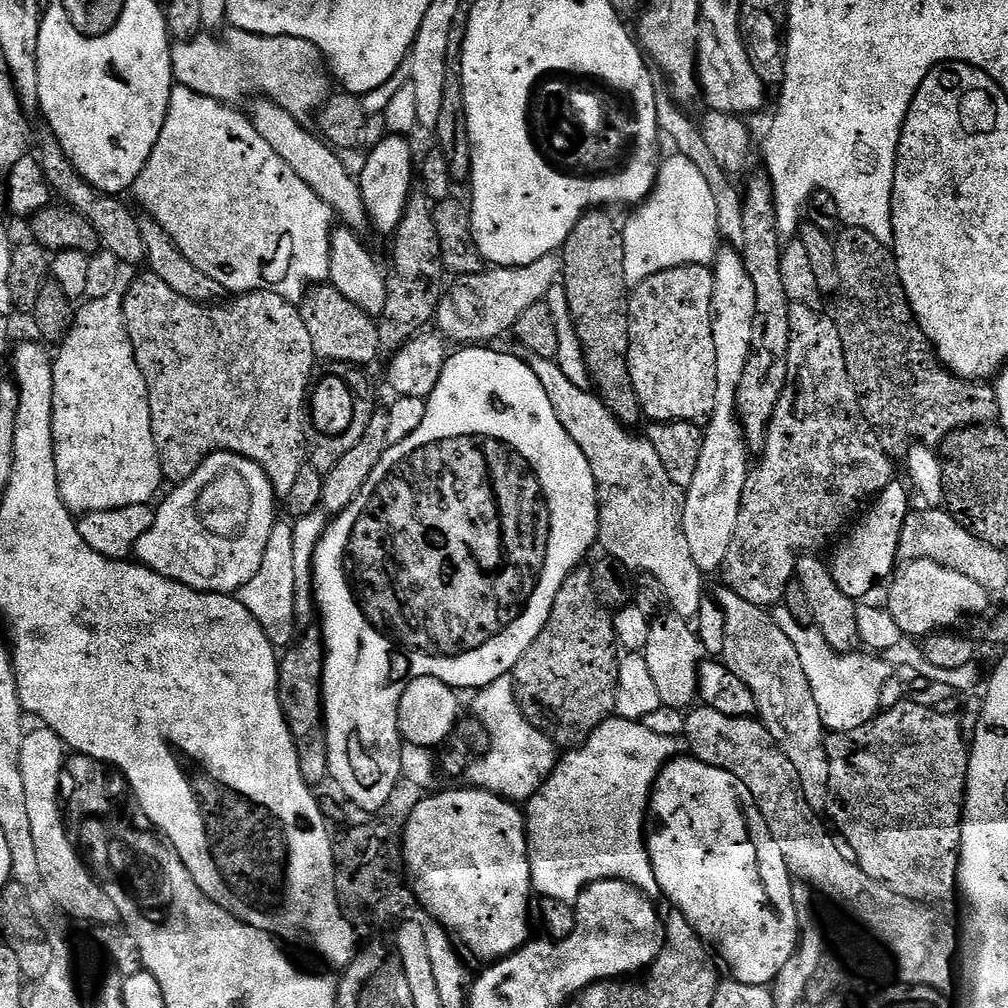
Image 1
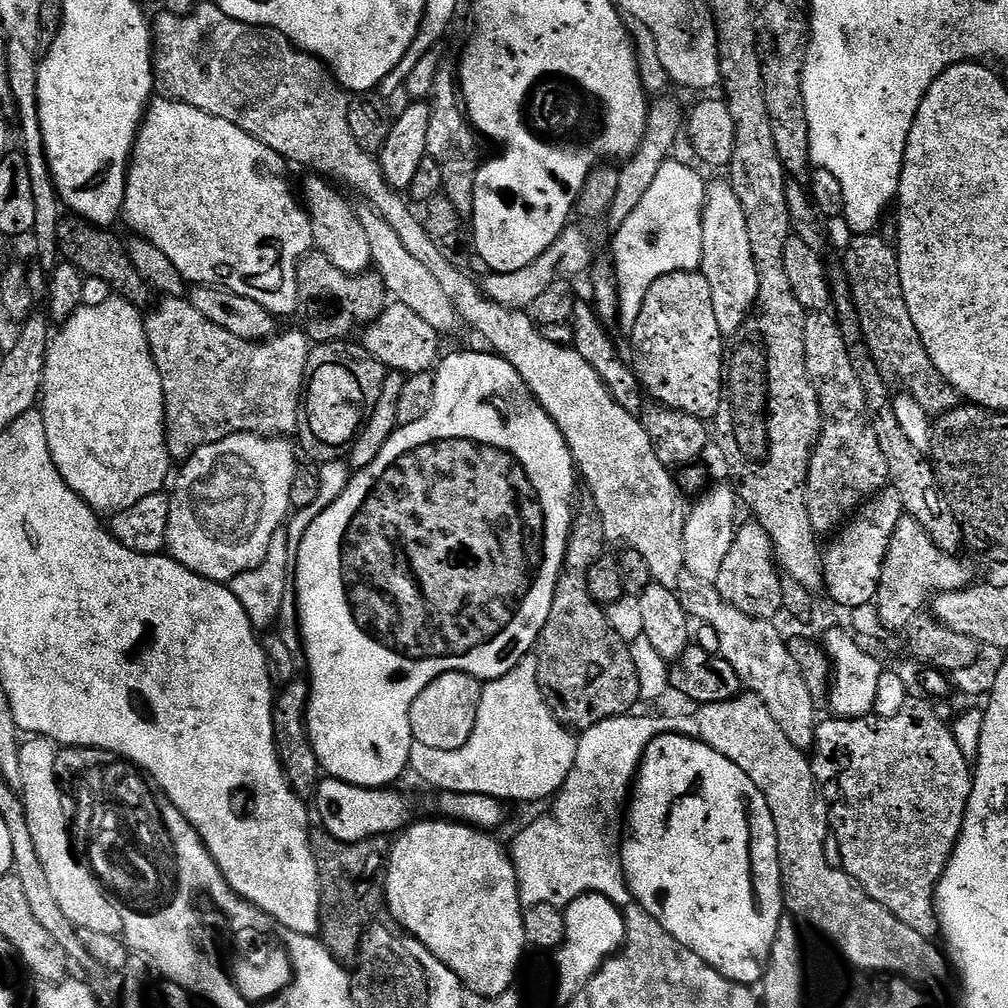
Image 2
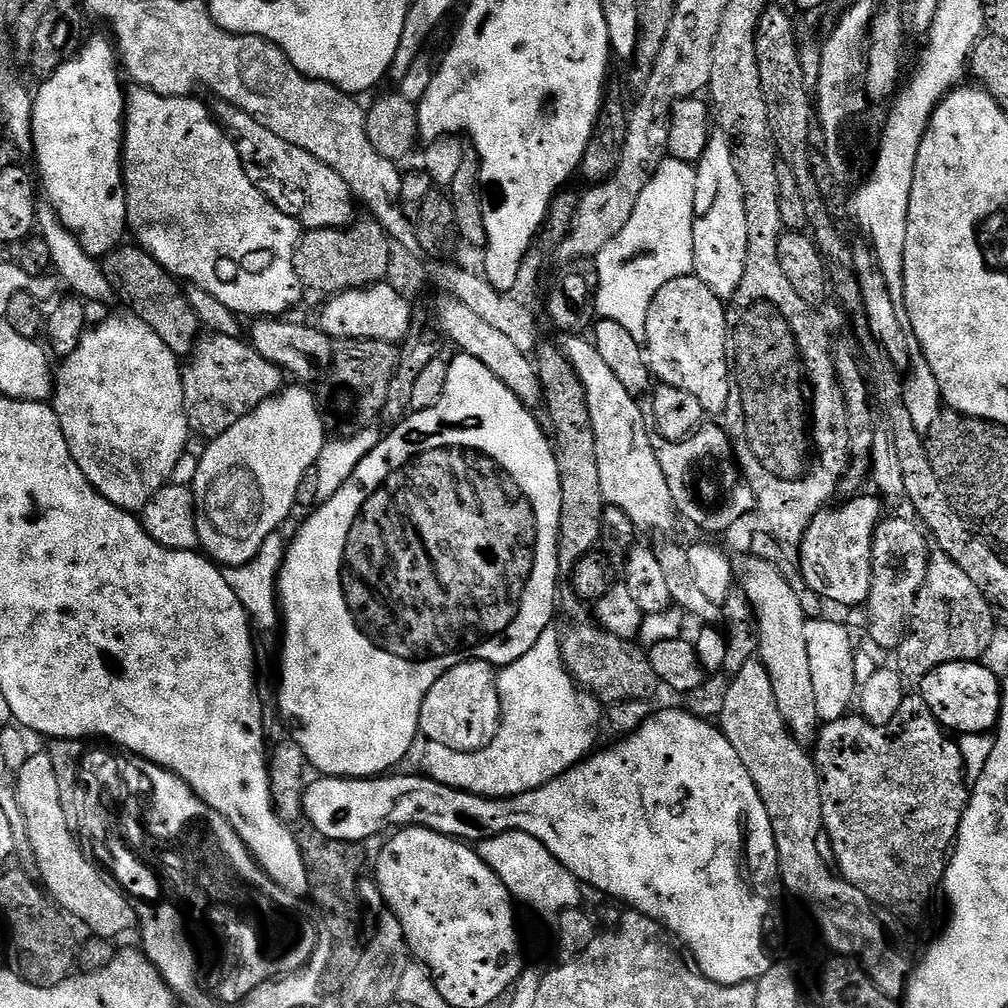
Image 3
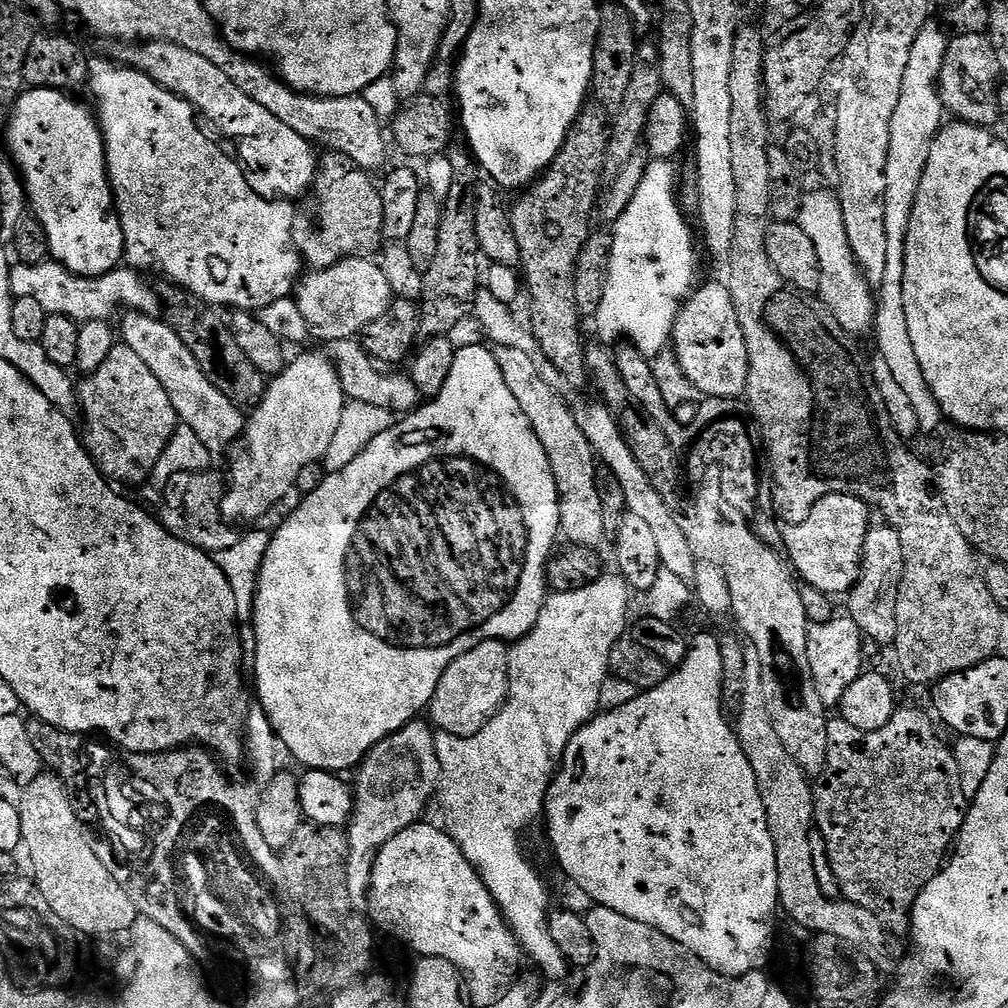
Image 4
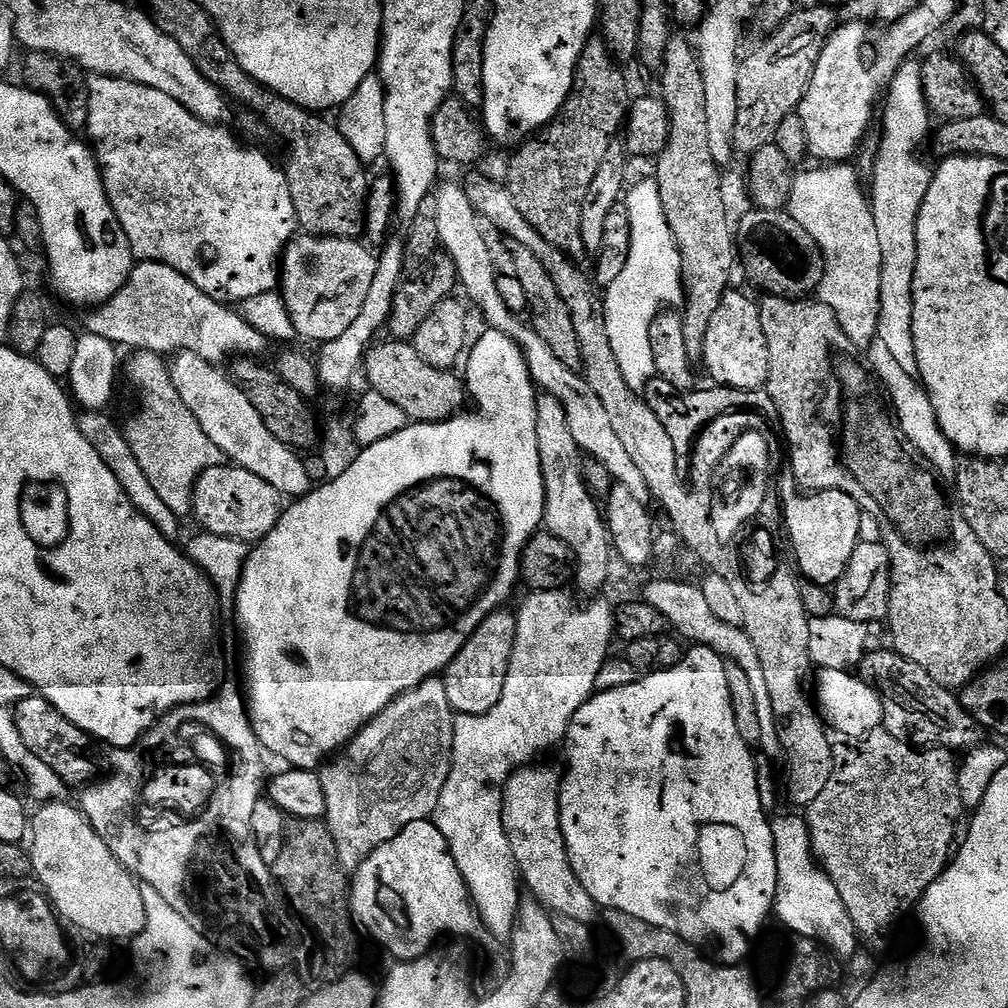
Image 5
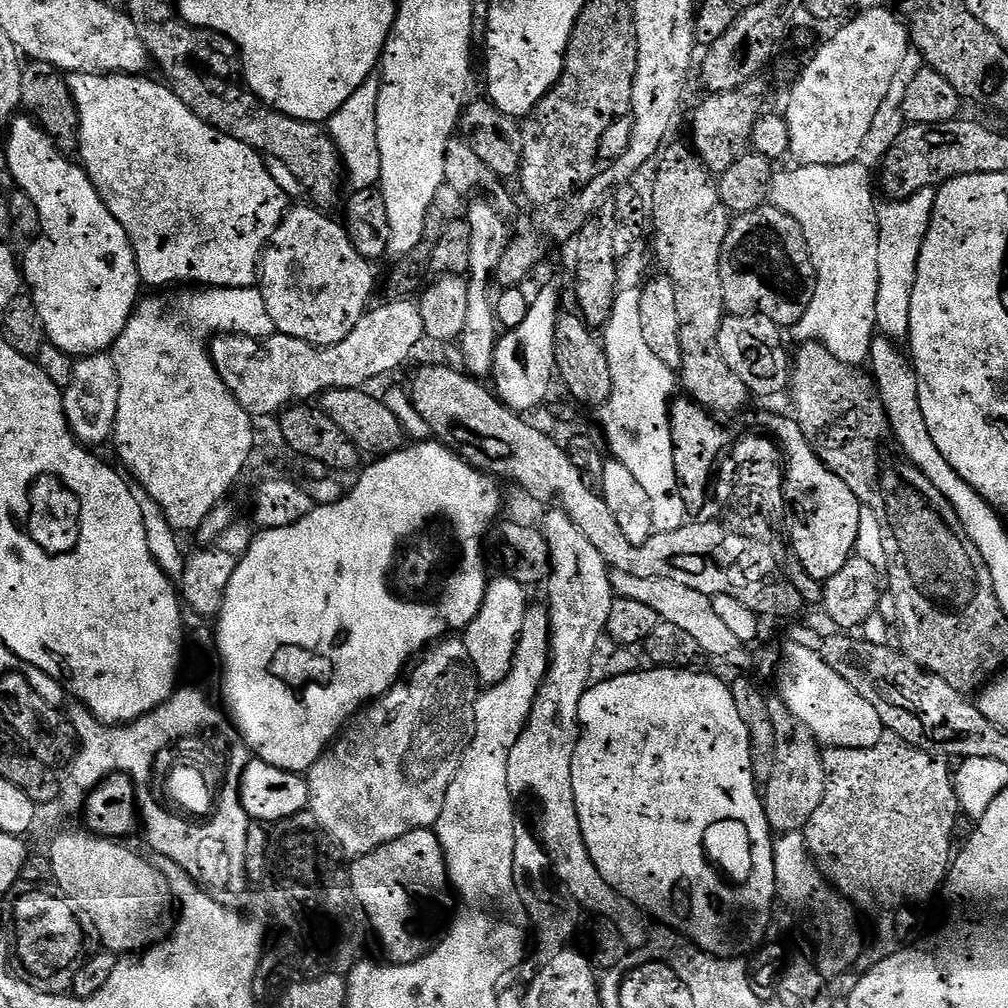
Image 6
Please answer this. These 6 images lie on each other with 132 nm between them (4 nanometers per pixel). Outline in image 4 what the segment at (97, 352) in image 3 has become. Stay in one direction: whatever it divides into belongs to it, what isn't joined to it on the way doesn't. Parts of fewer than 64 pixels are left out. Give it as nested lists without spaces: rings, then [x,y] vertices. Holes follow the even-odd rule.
[[[125,346],[114,349],[96,372],[83,379],[84,385],[81,383],[78,388],[84,416],[82,439],[97,468],[117,485],[147,481],[178,427],[174,406],[162,383],[137,354]]]

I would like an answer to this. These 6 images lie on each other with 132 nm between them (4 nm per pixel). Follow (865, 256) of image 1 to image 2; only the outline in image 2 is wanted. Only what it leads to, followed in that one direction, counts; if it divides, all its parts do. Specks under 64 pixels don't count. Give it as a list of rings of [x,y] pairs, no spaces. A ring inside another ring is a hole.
[[[856,234],[848,244],[848,253],[844,256],[843,275],[852,290],[852,301],[858,314],[860,329],[864,335],[864,344],[870,350],[880,373],[889,381],[897,380],[903,391],[909,392],[935,418],[944,412],[959,408],[962,397],[959,392],[938,374],[938,366],[930,362],[918,330],[914,330],[914,318],[910,318],[910,306],[906,306],[906,294],[902,294],[900,263],[896,249],[880,237],[880,234]]]

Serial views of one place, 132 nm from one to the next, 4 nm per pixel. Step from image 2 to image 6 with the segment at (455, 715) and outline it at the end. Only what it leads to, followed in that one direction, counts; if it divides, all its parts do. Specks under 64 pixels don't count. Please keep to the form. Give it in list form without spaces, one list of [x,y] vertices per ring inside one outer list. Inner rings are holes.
[[[508,576],[493,577],[489,581],[480,613],[470,621],[462,633],[468,663],[471,664],[472,671],[475,672],[477,681],[481,685],[497,684],[502,682],[502,678],[506,678],[506,674],[510,674],[516,643],[522,634],[522,622],[530,607],[526,592],[527,589],[522,584],[514,582]]]

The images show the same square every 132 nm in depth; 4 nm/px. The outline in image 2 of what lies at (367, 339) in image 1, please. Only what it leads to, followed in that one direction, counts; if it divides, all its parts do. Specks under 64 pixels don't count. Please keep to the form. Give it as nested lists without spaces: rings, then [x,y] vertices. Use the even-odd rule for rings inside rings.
[[[309,254],[296,267],[296,303],[299,315],[304,315],[302,328],[309,341],[313,345],[335,344],[347,341],[351,337],[348,336],[351,332],[359,333],[375,322],[388,307],[390,297],[382,278],[374,270],[361,272],[359,276],[351,276],[338,270],[338,266],[334,266],[334,262],[330,262],[330,258],[319,254]]]

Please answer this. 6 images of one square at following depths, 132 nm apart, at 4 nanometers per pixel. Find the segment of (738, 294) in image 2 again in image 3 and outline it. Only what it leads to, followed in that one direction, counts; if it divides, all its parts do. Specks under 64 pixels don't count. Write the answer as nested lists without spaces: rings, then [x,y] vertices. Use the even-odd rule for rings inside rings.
[[[717,131],[706,146],[706,154],[695,165],[694,274],[725,302],[735,296],[746,274],[748,257],[748,211],[732,150],[727,131]]]

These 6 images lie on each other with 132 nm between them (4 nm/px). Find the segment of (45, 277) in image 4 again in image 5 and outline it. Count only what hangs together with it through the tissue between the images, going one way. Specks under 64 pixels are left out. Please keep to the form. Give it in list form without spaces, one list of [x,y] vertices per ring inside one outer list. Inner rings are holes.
[[[149,260],[137,263],[122,290],[85,316],[83,331],[87,335],[106,338],[121,349],[157,354],[189,352],[215,366],[233,358],[260,358],[270,348],[269,340],[243,320],[235,307],[210,298],[170,266]]]

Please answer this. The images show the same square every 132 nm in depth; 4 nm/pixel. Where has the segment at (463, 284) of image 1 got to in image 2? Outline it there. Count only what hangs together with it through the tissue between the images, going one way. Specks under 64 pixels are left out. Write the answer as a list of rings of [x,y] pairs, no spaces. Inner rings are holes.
[[[569,226],[534,262],[530,262],[530,266],[522,266],[522,270],[513,272],[493,272],[485,275],[482,291],[485,296],[502,306],[528,310],[535,305],[542,293],[550,290],[550,286],[571,281],[571,276],[583,277],[591,269],[593,259],[592,244],[588,241],[587,234],[580,228]]]

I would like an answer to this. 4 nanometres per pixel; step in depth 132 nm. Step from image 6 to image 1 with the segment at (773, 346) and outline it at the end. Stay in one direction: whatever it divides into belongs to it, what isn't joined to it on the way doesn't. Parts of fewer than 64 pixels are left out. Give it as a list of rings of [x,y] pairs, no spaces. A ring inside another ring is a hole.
[[[702,264],[662,270],[631,289],[628,365],[641,413],[649,421],[700,424],[711,416],[716,397],[713,302],[714,271]]]

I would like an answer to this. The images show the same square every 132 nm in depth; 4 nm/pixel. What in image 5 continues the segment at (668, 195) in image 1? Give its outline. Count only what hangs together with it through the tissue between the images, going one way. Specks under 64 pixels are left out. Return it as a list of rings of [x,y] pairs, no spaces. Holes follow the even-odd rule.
[[[655,179],[640,180],[630,188],[626,192],[630,254],[624,260],[622,274],[607,285],[602,299],[606,334],[614,349],[614,358],[618,358],[622,378],[626,378],[631,388],[643,390],[656,376],[654,353],[650,350],[650,326],[661,312],[683,301],[684,281],[680,278],[680,251],[666,222]]]

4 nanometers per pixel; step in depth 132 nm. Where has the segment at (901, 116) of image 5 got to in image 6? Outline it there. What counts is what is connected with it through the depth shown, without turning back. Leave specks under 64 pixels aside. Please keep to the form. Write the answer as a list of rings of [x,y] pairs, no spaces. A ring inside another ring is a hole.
[[[923,188],[905,200],[884,202],[877,207],[876,225],[878,226],[878,300],[876,302],[876,327],[879,335],[887,336],[893,342],[907,341],[910,330],[910,298],[914,294],[916,267],[922,250],[922,242],[928,233],[932,207],[936,201],[936,192],[932,188]]]

